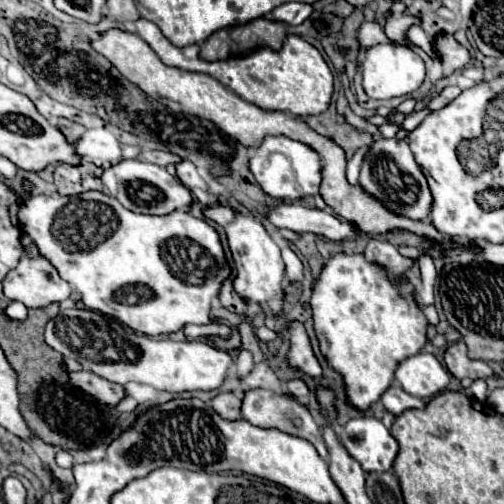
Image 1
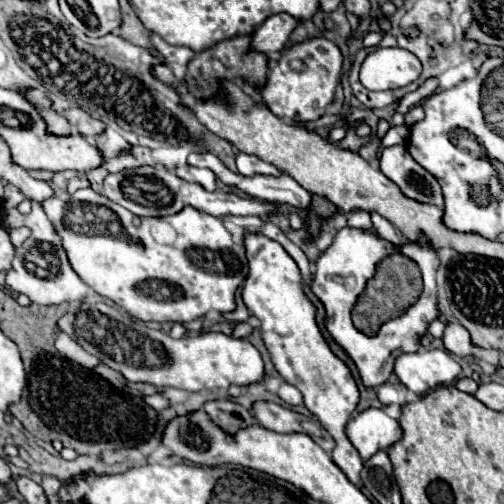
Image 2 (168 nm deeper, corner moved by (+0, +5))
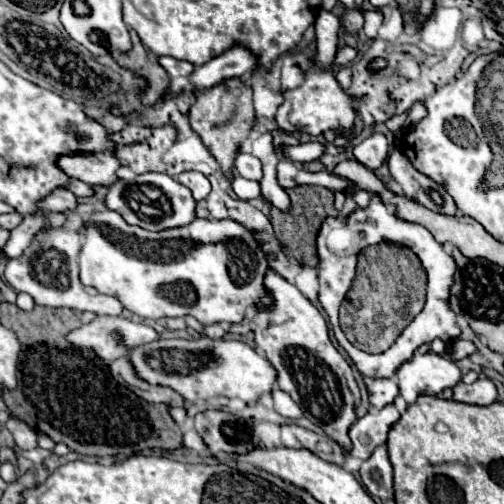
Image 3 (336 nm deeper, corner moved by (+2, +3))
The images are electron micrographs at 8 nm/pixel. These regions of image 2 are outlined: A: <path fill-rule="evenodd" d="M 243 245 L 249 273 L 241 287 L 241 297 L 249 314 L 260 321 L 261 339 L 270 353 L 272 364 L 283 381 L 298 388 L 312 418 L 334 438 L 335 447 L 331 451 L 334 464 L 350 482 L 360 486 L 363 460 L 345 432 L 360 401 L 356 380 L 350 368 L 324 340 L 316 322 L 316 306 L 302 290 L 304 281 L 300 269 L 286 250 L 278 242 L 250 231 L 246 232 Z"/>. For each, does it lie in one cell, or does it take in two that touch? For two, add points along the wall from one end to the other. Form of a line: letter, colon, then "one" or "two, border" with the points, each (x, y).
A: one

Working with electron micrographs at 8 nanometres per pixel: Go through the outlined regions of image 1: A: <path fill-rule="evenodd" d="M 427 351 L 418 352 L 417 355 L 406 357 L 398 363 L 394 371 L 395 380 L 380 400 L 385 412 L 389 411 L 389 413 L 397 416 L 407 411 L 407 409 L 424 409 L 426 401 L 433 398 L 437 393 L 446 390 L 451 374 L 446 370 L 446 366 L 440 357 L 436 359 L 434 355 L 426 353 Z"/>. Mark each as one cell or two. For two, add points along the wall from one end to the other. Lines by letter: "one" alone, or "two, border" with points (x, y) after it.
A: two, border (394, 381), (407, 392), (425, 401)

